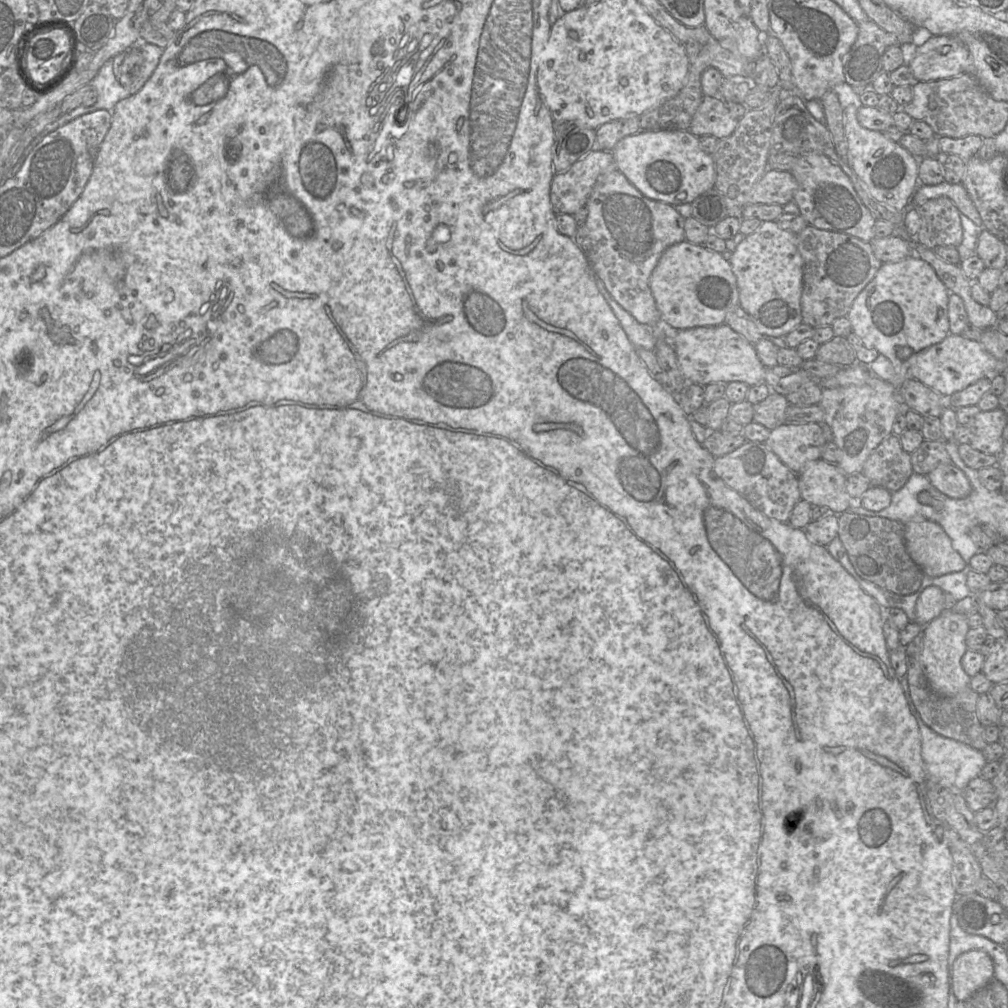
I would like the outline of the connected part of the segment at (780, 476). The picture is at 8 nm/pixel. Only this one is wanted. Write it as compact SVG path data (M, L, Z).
M746 441L735 451L715 457L714 472L729 487L744 496L766 516L780 522L788 522L792 510L801 499L799 479L765 442Z

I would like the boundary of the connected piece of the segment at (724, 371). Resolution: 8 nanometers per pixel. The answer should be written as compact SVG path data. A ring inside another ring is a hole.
M723 323L717 326L679 330L673 341L678 364L687 382L703 387L710 383L744 382L754 386L765 382L766 367L757 356L754 344Z

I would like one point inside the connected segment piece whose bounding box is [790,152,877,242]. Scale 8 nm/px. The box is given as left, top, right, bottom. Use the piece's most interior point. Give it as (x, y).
(827, 199)

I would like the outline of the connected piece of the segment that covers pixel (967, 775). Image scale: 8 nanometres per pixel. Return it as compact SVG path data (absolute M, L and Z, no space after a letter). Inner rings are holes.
M907 674L903 678L898 679L905 698L909 701L910 711L912 715L915 714L917 717L916 722L919 727L922 743L922 759L927 773L927 786L929 783L934 783L944 788L963 792L972 779L980 776L983 767L987 763L982 751L954 739L939 735L930 729L921 719L912 701L908 687Z

